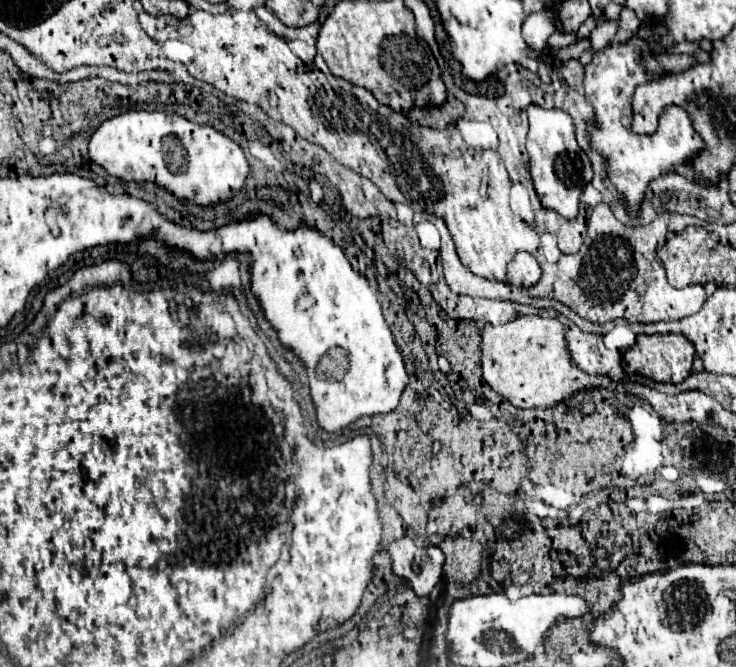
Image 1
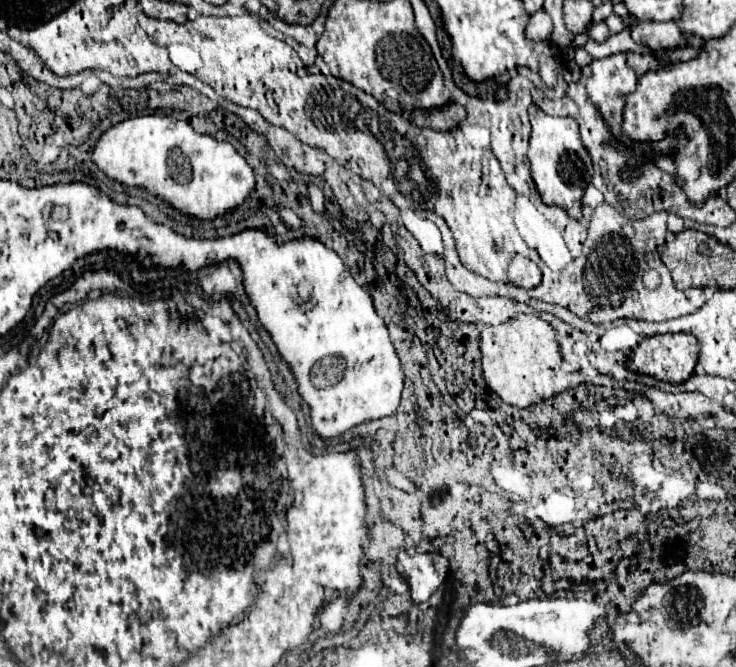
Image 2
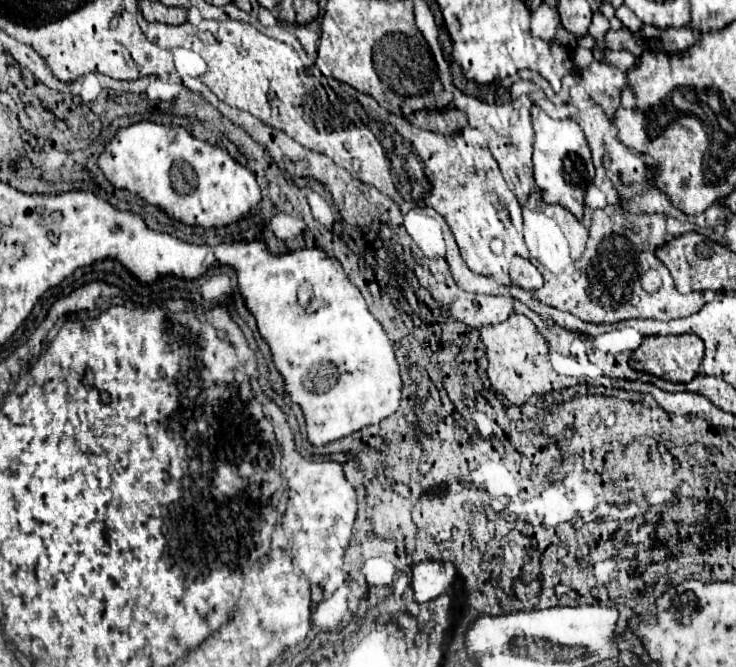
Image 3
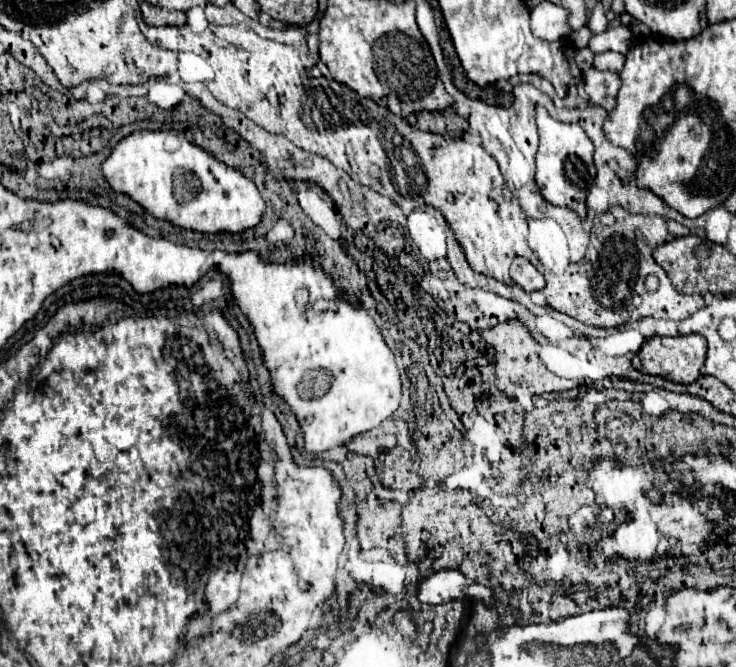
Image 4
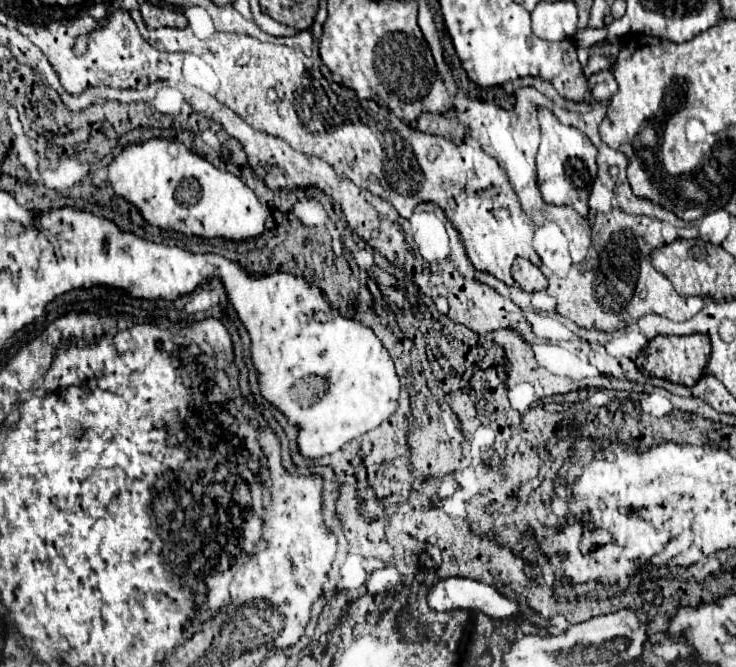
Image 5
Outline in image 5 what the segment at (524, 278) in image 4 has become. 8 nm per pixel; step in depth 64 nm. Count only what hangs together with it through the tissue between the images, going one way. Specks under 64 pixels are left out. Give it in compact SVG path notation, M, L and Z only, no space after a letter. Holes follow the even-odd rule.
M516 258L514 266L512 266L512 278L516 280L516 284L526 290L526 292L536 292L536 290L544 290L548 288L548 280L542 274L542 270L538 266L534 266L530 260L526 258Z

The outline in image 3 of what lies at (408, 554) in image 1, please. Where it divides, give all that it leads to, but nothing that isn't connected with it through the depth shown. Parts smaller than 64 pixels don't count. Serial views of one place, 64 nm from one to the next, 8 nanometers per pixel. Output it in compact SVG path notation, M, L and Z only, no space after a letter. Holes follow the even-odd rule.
M422 562L412 570L414 598L416 602L430 602L446 594L456 580L458 572L450 562Z

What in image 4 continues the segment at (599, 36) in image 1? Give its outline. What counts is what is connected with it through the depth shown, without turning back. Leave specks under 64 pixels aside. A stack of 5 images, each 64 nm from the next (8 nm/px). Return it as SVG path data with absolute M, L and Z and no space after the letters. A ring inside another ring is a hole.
M596 2L594 10L592 10L592 16L588 20L588 28L594 32L594 34L600 34L608 28L608 20L606 20L606 10L602 6L602 2Z

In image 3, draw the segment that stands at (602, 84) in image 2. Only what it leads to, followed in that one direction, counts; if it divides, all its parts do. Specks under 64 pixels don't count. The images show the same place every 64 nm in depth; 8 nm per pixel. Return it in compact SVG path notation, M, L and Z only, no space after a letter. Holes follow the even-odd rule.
M594 60L588 68L580 70L580 84L590 98L604 108L606 116L612 118L620 106L620 90L628 86L628 80L622 70Z

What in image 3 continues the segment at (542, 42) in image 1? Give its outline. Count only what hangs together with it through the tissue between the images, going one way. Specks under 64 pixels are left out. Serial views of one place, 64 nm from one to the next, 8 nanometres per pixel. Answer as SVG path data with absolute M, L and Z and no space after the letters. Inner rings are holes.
M542 2L538 10L532 12L532 24L530 24L532 36L538 36L542 40L554 40L558 26L560 26L560 12L554 6Z

